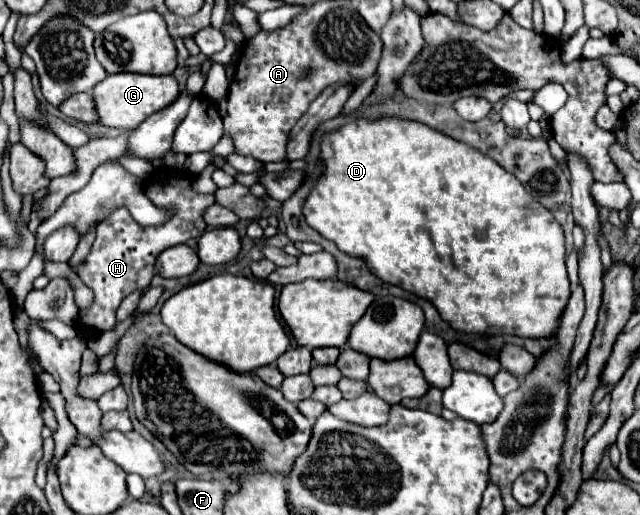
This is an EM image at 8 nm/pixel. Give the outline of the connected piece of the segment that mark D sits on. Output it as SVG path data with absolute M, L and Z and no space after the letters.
M384 118L378 122L368 120L356 120L348 126L342 126L338 132L332 132L324 136L322 140L322 160L324 160L324 174L306 198L304 204L304 216L310 228L320 232L326 240L332 240L344 254L362 258L370 272L374 272L380 280L400 286L402 290L408 290L420 298L426 298L436 306L442 320L448 322L456 332L464 334L480 334L480 336L520 336L520 338L554 338L556 330L560 326L560 318L564 308L568 306L570 298L570 280L566 274L566 246L564 246L564 232L560 224L556 224L556 218L552 212L548 212L540 202L536 202L524 186L500 164L490 160L488 156L482 156L474 148L468 148L466 144L448 138L420 122L408 122L398 118Z

